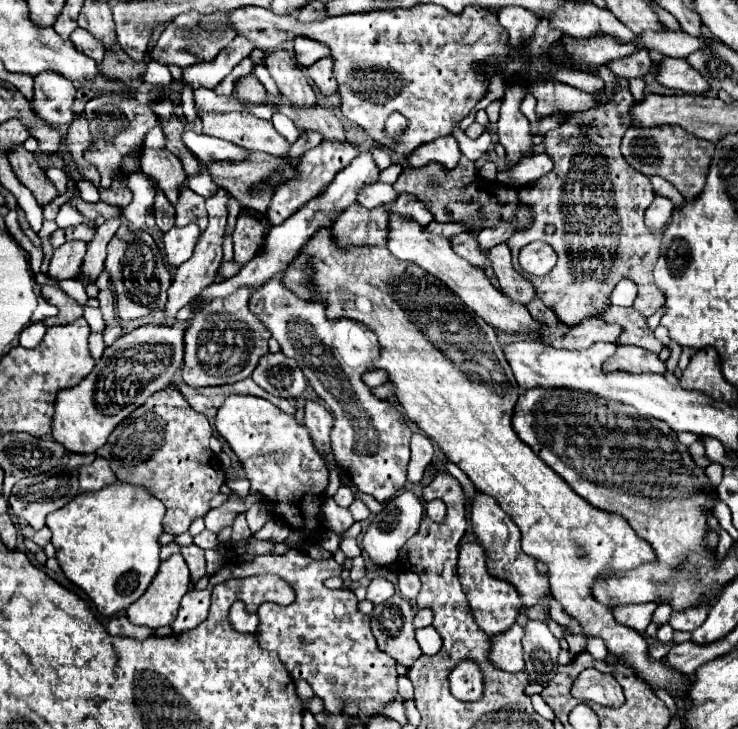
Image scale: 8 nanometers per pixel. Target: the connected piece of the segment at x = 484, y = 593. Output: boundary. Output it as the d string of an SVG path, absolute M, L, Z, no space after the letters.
M466 542L460 546L458 554L458 576L460 584L468 596L468 604L472 604L472 614L476 616L476 624L488 634L488 636L498 636L506 632L518 618L522 600L520 592L506 580L490 576L486 568L486 552L478 542Z

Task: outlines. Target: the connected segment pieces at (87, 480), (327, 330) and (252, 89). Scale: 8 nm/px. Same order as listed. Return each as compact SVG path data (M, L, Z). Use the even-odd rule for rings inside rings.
M96 456L96 460L88 466L80 466L78 478L80 478L80 488L86 492L90 490L94 492L94 490L108 486L110 482L116 482L116 476L110 470L110 464L102 456Z
M266 282L256 288L250 296L250 312L254 312L270 330L272 338L278 340L280 350L300 364L308 384L332 412L334 426L330 442L336 464L348 472L360 492L374 496L378 502L392 498L406 482L412 430L402 418L398 404L376 398L372 388L362 380L380 358L376 334L348 318L328 320L324 300L304 300L286 290L282 282Z
M246 74L244 78L234 82L236 96L242 102L252 102L252 104L264 104L268 100L268 92L262 86L262 82L254 74Z

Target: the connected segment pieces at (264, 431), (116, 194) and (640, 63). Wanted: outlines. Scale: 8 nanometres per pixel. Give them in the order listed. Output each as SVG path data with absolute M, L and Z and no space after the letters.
M228 396L216 412L216 430L220 432L222 438L226 438L226 442L232 446L238 460L246 468L246 478L252 484L250 490L262 492L268 500L272 500L274 514L280 520L284 520L288 526L298 528L304 534L306 542L316 542L310 538L314 538L320 532L318 530L320 528L318 512L320 512L320 504L322 504L326 484L328 484L328 468L326 468L324 458L312 444L308 430L304 426L300 426L294 416L282 412L272 402L258 398L258 396Z
M120 176L120 180L116 180L116 184L112 184L112 188L100 188L100 200L106 202L106 204L112 204L112 206L128 206L130 200L132 200L132 192L130 188L126 186L126 178Z
M638 50L634 54L630 54L628 58L620 58L620 60L610 60L606 64L616 76L622 76L626 80L630 78L640 78L644 74L650 72L650 66L652 66L652 60L648 56L646 50Z

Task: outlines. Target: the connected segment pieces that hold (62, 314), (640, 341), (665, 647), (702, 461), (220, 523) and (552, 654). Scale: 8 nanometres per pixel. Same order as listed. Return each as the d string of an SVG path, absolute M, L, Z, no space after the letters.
M42 286L42 298L58 308L58 316L44 320L48 328L56 324L70 324L82 316L82 306L76 304L74 298L70 298L64 290L56 286Z
M608 306L602 316L604 322L614 322L622 326L622 334L618 336L618 344L634 344L642 346L650 352L660 352L662 344L656 340L654 332L648 328L646 318L636 314L634 308L620 308L620 306Z
M650 638L650 640L648 640L648 646L650 646L650 656L652 656L652 658L664 658L664 656L668 654L668 650L670 650L672 646L676 646L676 642L674 642L674 640L670 640L670 642L660 642L660 640Z
M696 441L689 446L689 452L695 464L704 469L711 461L705 456L705 449L700 441Z
M249 493L244 497L244 502L242 502L242 498L238 498L238 496L230 498L230 500L228 500L226 504L222 504L220 508L214 508L212 512L208 512L208 516L204 518L206 528L208 528L210 532L218 534L222 528L232 526L234 516L236 516L238 512L246 512L252 504L263 499L263 496L259 493Z
M530 620L524 632L524 660L528 678L546 686L558 668L558 638L550 632L546 622L538 620Z

